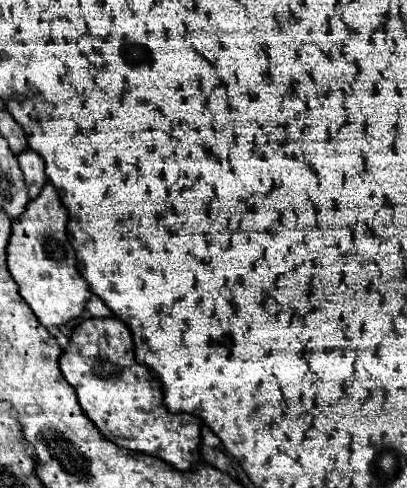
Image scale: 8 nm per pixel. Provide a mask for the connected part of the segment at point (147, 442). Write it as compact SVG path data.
M87 319L83 321L71 335L69 347L61 355L61 373L73 385L77 393L77 401L85 417L101 431L105 439L115 443L117 447L125 447L129 451L147 453L153 457L163 459L165 463L173 465L179 471L193 471L193 467L201 461L199 445L201 445L201 419L189 413L169 413L163 405L163 389L161 381L151 375L151 371L137 363L133 339L129 327L117 319Z

